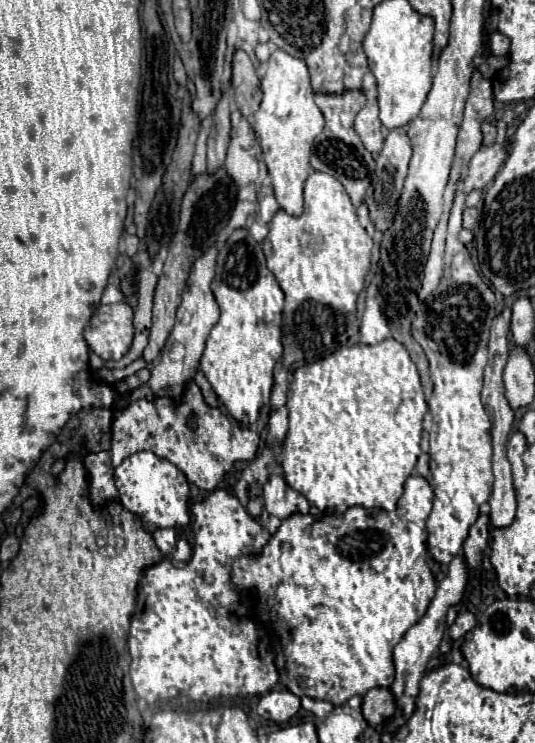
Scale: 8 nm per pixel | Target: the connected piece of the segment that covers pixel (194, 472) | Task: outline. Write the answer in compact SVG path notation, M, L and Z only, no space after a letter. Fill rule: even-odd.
M186 382L180 400L170 396L156 396L152 400L140 398L126 410L116 410L110 454L112 466L118 466L130 454L150 450L178 466L186 474L188 482L202 490L214 490L236 460L254 460L259 443L260 437L256 432L234 424L218 408L208 406L200 388L194 382ZM192 418L196 420L196 428L188 426Z

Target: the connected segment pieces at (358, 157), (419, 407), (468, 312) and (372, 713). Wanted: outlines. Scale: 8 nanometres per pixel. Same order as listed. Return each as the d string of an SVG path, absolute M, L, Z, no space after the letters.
M344 90L342 94L314 94L314 98L326 118L326 126L324 126L322 134L316 136L310 164L314 170L326 172L326 174L334 176L336 180L340 180L342 186L346 188L346 192L350 194L352 204L360 206L364 202L366 188L370 186L370 178L376 168L372 154L364 148L364 144L360 142L360 138L354 130L354 118L364 108L366 96L360 90Z
M359 329L338 352L292 372L289 388L286 408L290 412L290 428L282 444L286 484L304 494L320 512L332 512L334 516L352 506L396 510L402 486L412 476L416 460L422 454L422 418L428 412L418 370L406 348L394 338L372 346L362 344Z
M458 190L454 208L450 212L448 236L446 236L446 256L444 256L444 276L440 286L424 300L424 324L416 332L416 340L424 348L424 354L430 362L430 374L434 382L434 394L428 400L430 414L434 418L430 430L430 474L434 486L434 506L426 522L428 530L428 548L436 562L450 564L450 560L460 552L468 528L476 522L480 504L488 502L492 492L492 436L490 436L490 418L480 402L482 390L482 372L488 358L488 332L492 318L496 316L496 298L494 292L484 284L484 280L474 270L464 244L458 240L458 232L462 230L462 212L464 212L466 194Z
M372 688L362 698L362 714L370 726L380 726L396 712L394 696L388 688Z

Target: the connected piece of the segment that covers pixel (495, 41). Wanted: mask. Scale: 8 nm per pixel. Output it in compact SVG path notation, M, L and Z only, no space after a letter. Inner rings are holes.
M492 34L488 38L488 46L490 46L492 56L506 56L508 50L510 50L510 40L502 34Z

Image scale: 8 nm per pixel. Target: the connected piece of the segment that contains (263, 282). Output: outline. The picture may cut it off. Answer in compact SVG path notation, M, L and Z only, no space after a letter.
M246 228L234 230L220 248L212 292L220 306L220 320L206 340L200 370L230 416L250 426L258 420L262 406L270 402L274 366L282 356L284 292L274 274L266 268L260 242L256 242Z

